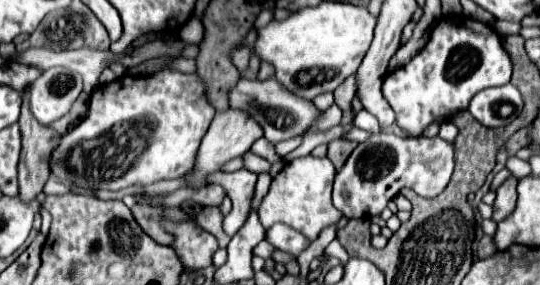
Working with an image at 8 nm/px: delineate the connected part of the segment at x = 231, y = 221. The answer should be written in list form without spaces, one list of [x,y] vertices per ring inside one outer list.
[[[242,168],[242,170],[230,172],[230,174],[220,172],[210,180],[212,184],[214,182],[222,184],[232,200],[232,210],[230,210],[230,214],[224,216],[224,222],[222,222],[222,228],[226,234],[234,234],[246,222],[246,216],[250,212],[250,202],[254,196],[256,178],[258,178],[256,174]]]

